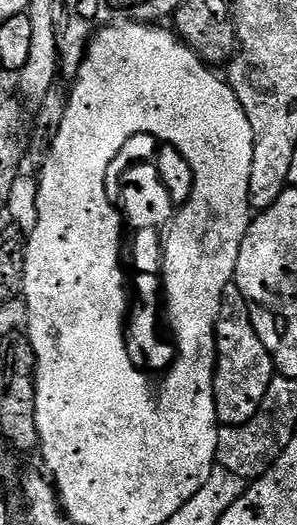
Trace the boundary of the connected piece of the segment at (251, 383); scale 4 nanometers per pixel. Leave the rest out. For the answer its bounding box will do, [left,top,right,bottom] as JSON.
[215,282,276,427]

